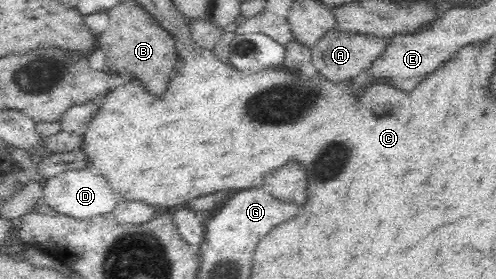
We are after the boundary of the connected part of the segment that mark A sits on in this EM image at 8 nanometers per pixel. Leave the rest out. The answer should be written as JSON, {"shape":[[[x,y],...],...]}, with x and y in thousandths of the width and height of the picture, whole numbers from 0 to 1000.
{"shape":[[[669,100],[627,172],[627,222],[649,276],[669,294],[714,283],[774,194],[782,151],[784,140]]]}

